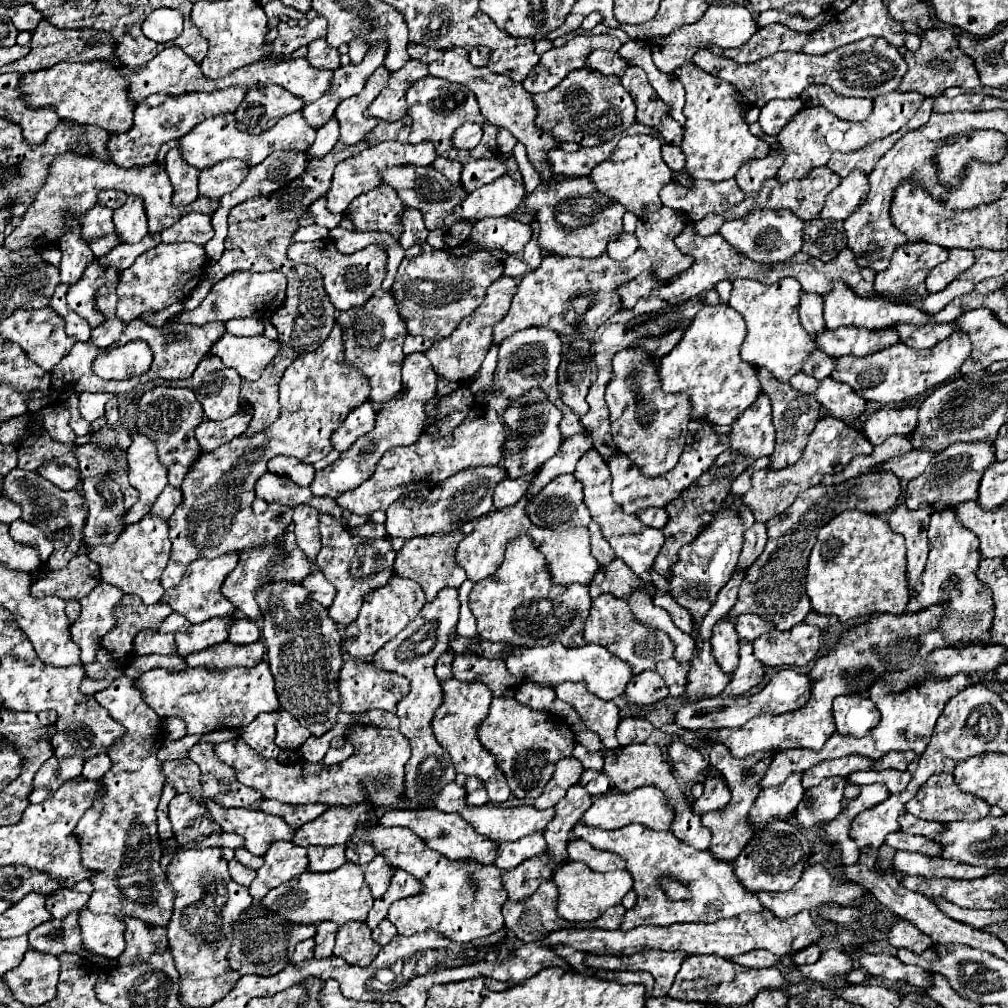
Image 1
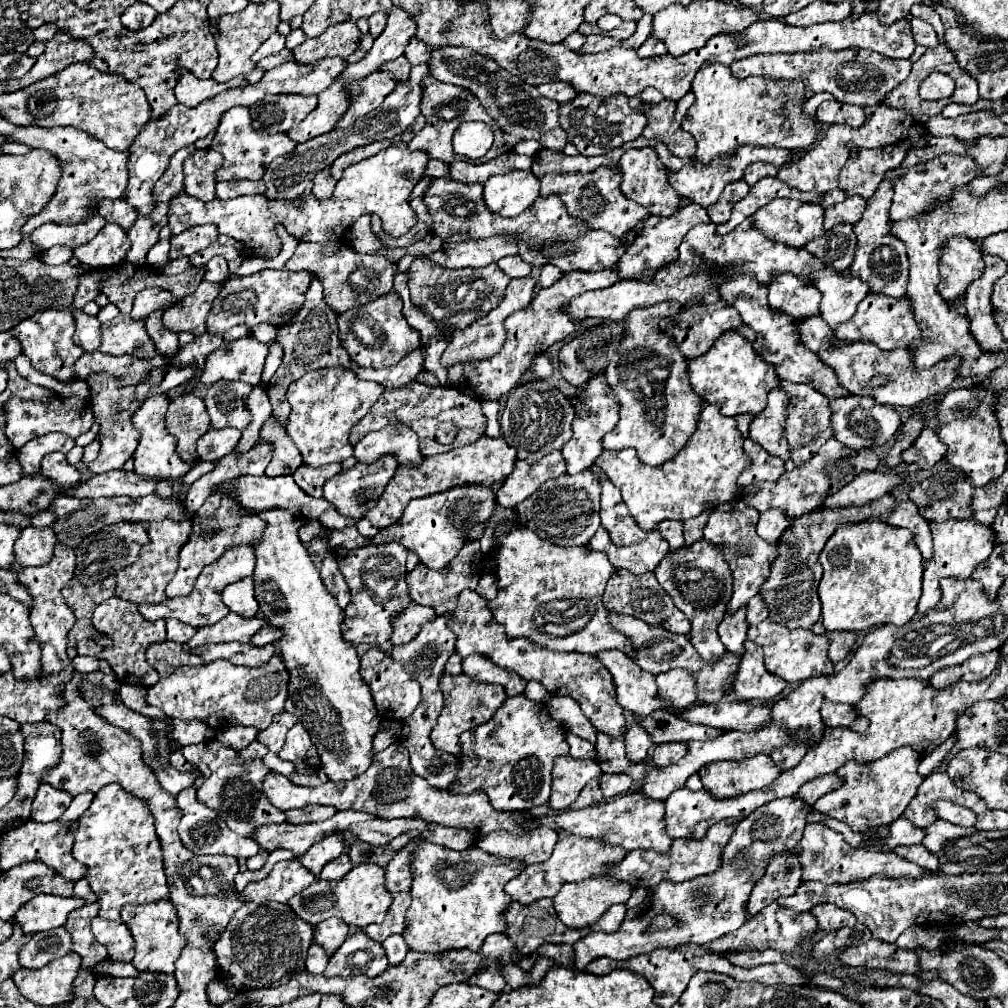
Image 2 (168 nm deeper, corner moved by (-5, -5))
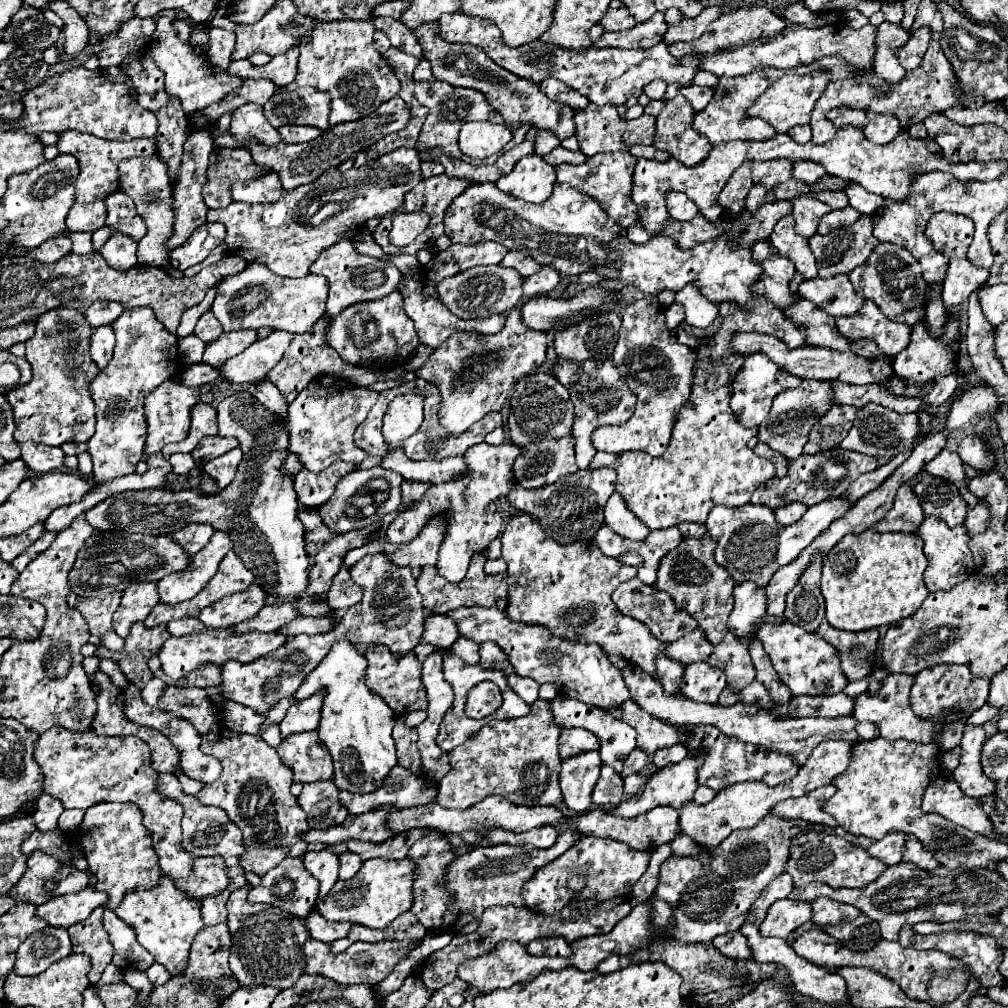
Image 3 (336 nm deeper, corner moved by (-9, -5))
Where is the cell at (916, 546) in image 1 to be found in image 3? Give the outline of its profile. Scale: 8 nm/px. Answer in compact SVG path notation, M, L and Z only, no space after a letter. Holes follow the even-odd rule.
M902 484L898 488L898 500L894 502L892 510L886 514L886 518L876 526L878 532L896 532L896 530L912 530L918 532L920 524L924 520L920 500L912 492L910 484Z

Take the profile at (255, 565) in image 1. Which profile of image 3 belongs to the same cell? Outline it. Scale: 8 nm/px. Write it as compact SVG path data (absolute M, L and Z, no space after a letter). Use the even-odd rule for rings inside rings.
M250 584L250 588L246 588L244 592L226 596L224 600L218 600L216 604L204 608L198 618L208 628L226 628L256 616L264 604L264 590L258 584Z

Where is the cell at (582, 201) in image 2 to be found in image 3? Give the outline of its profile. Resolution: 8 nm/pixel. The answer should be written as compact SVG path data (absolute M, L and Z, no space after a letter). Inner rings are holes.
M612 152L612 154L596 154L588 158L580 166L560 164L556 166L556 186L568 184L574 190L596 198L600 208L620 226L628 228L630 224L638 222L636 204L632 204L632 168L636 166L636 158L630 152Z

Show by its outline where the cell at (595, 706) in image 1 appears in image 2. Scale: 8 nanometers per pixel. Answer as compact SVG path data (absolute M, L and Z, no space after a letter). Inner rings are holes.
M474 590L460 592L458 606L454 608L454 618L448 622L448 628L456 634L456 652L462 658L476 652L484 654L500 668L514 670L524 680L542 682L550 694L574 698L580 704L582 712L596 726L596 730L602 730L608 736L622 736L626 732L626 720L616 700L612 674L608 674L608 670L600 664L596 656L578 652L554 652L526 638L508 638L504 628L494 620L488 602Z

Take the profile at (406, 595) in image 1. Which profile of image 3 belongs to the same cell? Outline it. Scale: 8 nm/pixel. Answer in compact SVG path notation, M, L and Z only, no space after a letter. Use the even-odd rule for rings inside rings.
M428 614L424 622L424 636L420 636L420 644L432 644L440 648L450 648L458 638L456 624L448 616Z

